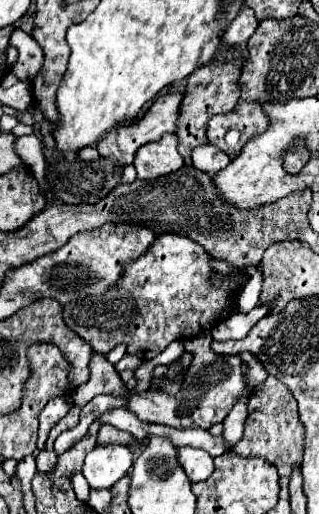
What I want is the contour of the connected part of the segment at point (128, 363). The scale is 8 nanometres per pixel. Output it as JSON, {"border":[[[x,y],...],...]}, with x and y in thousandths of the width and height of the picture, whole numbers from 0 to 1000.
{"border":[[[392,689],[367,708],[361,708],[361,716],[379,724],[379,720],[429,720],[436,712],[442,712],[442,704],[448,700],[436,700],[429,693],[411,693],[411,689]]]}

